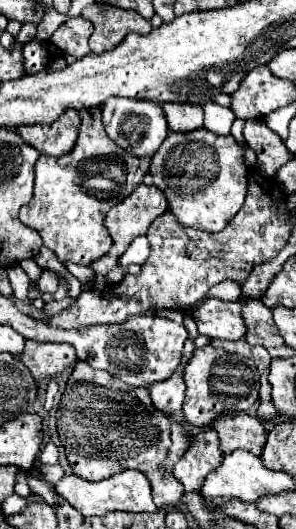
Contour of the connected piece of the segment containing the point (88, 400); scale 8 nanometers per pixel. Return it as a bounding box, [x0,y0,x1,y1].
[57,361,191,509]

